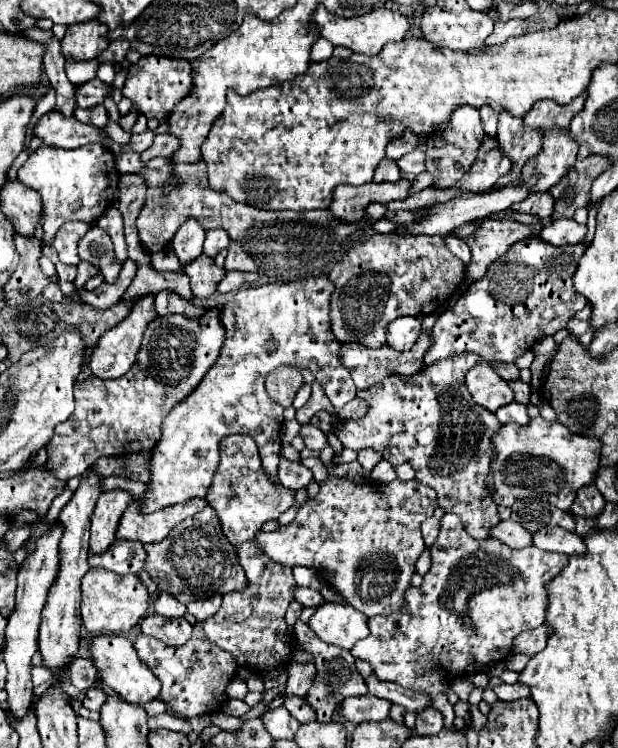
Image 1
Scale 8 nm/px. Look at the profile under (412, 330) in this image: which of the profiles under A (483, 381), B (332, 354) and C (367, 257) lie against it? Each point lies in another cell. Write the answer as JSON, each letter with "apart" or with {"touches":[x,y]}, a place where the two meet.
{"A":"apart","B":"apart","C":{"touches":[398,318]}}

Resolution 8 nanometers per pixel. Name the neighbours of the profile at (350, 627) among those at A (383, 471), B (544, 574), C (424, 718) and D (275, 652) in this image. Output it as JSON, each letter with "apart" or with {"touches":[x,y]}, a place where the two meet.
{"A":"apart","B":{"touches":[362,638]},"C":"apart","D":"apart"}

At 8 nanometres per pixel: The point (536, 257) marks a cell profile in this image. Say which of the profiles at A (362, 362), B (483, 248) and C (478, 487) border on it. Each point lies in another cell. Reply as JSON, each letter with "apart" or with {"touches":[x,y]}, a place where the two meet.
{"A":{"touches":[428,348]},"B":{"touches":[498,258]},"C":{"touches":[455,355]}}

